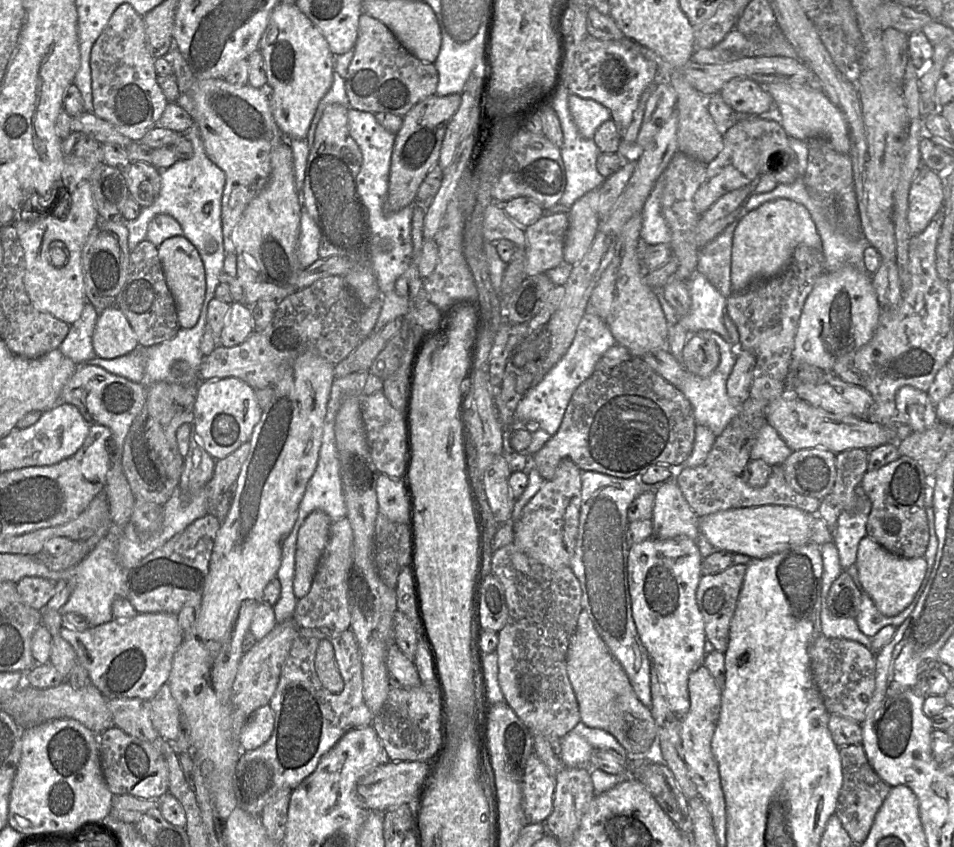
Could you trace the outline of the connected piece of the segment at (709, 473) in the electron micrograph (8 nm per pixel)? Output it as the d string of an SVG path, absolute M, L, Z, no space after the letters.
M700 465L694 468L684 468L678 474L676 481L689 507L698 518L718 511L732 508L758 507L777 505L797 508L808 514L817 515L820 499L803 496L796 493L787 483L780 465L771 466L767 483L759 488L747 485L741 475L733 475L722 469Z

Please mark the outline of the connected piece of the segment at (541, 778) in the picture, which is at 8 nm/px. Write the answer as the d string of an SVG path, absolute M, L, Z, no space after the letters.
M532 753L523 776L523 811L527 824L544 823L553 809L556 777Z

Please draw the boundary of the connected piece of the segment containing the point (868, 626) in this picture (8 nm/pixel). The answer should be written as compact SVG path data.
M855 564L851 565L846 570L846 572L851 576L853 582L861 592L861 606L860 606L860 612L855 619L856 623L860 631L871 639L883 627L887 625L892 625L895 628L898 628L907 619L907 617L915 609L928 583L932 571L928 571L927 576L924 576L921 586L916 592L912 602L902 612L892 617L887 617L881 614L876 608L871 597L863 590L859 580L858 569Z

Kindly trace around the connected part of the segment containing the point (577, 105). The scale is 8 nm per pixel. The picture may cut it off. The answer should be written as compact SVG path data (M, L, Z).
M569 94L568 104L578 131L587 139L593 139L599 126L611 119L610 111L594 100Z

